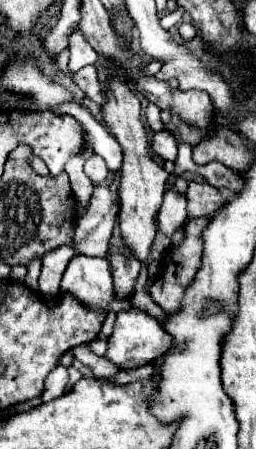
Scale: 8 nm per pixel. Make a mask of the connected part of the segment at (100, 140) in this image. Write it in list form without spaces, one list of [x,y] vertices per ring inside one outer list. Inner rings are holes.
[[[68,103],[68,105],[62,105],[60,109],[52,109],[52,111],[54,113],[70,113],[72,117],[76,117],[76,121],[82,123],[84,133],[86,133],[86,143],[92,145],[94,153],[104,157],[110,171],[118,171],[122,167],[122,147],[120,147],[120,143],[108,133],[108,129],[102,123],[98,123],[90,115],[90,111],[86,111],[86,107],[76,105],[76,103]]]

